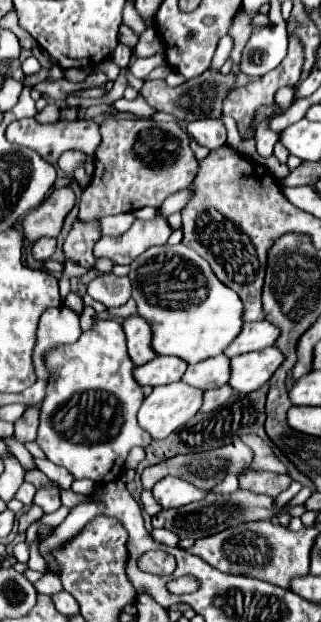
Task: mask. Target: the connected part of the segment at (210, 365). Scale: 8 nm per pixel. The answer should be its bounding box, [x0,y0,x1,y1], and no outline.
[181,354,231,390]

